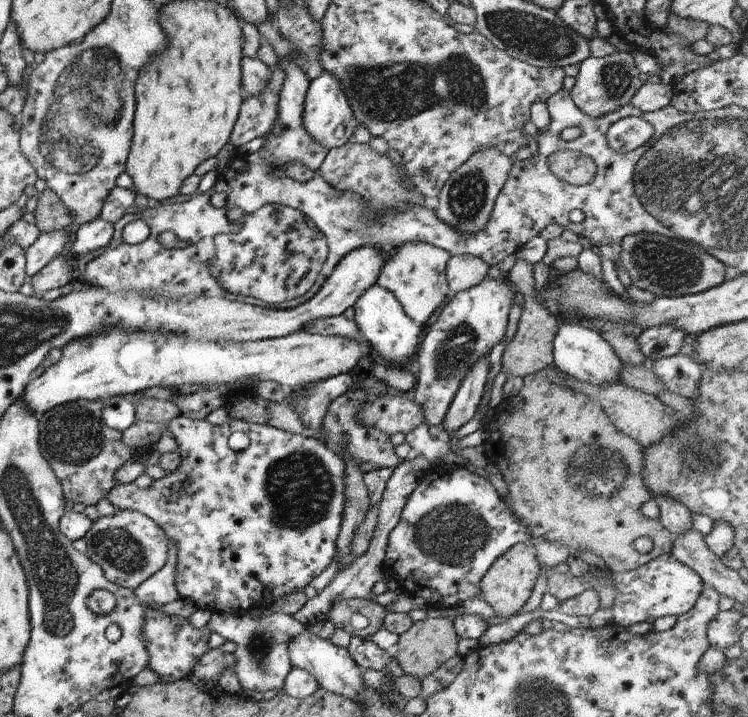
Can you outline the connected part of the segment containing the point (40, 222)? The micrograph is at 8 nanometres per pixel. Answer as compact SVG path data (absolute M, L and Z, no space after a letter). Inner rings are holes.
M51 189L41 192L33 213L40 234L64 229L72 221L65 205Z

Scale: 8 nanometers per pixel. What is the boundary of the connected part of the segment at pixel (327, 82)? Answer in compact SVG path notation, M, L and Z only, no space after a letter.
M321 72L307 87L301 113L303 130L314 143L327 149L337 148L352 139L353 131L359 126L353 118L348 100L343 96L341 87L333 74Z

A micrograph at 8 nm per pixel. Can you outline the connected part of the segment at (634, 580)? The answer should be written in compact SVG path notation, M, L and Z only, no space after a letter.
M661 553L649 562L622 573L605 571L607 578L615 586L614 600L611 606L612 622L626 629L635 622L643 622L649 616L679 616L687 612L701 594L703 584L700 576L688 566L681 564L671 554Z

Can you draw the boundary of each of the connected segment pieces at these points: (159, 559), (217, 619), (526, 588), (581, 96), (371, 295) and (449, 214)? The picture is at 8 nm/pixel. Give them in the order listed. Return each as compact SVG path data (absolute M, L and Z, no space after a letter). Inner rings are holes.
M119 509L109 516L97 517L82 538L86 544L85 554L105 575L105 578L120 587L133 590L168 560L168 538L150 518L140 512Z
M215 613L210 616L206 624L209 632L216 632L229 642L236 644L233 652L236 658L234 673L238 678L241 693L246 690L267 692L267 690L281 690L285 675L292 669L288 657L288 642L307 629L309 633L317 635L323 640L329 639L335 625L327 618L305 627L293 620L291 615L269 613L260 620L252 618L249 614L230 615Z
M517 543L508 548L485 572L480 582L480 599L484 600L495 612L495 616L507 618L519 609L531 594L535 578L540 569L535 549L523 543Z
M617 50L599 58L587 57L580 62L574 76L575 83L569 91L571 100L581 112L590 117L603 116L630 102L633 93L642 85L637 74L639 71L633 63L633 54L630 54L630 51Z
M371 285L365 292L358 296L353 304L353 322L357 325L358 332L365 343L368 343L373 358L379 362L401 365L401 362L409 362L408 358L413 354L417 342L419 342L420 325L413 322L397 302L392 292L379 285Z
M485 147L467 157L443 183L434 210L437 218L457 229L463 236L481 230L489 218L495 197L499 194L510 171L512 162L495 147Z

